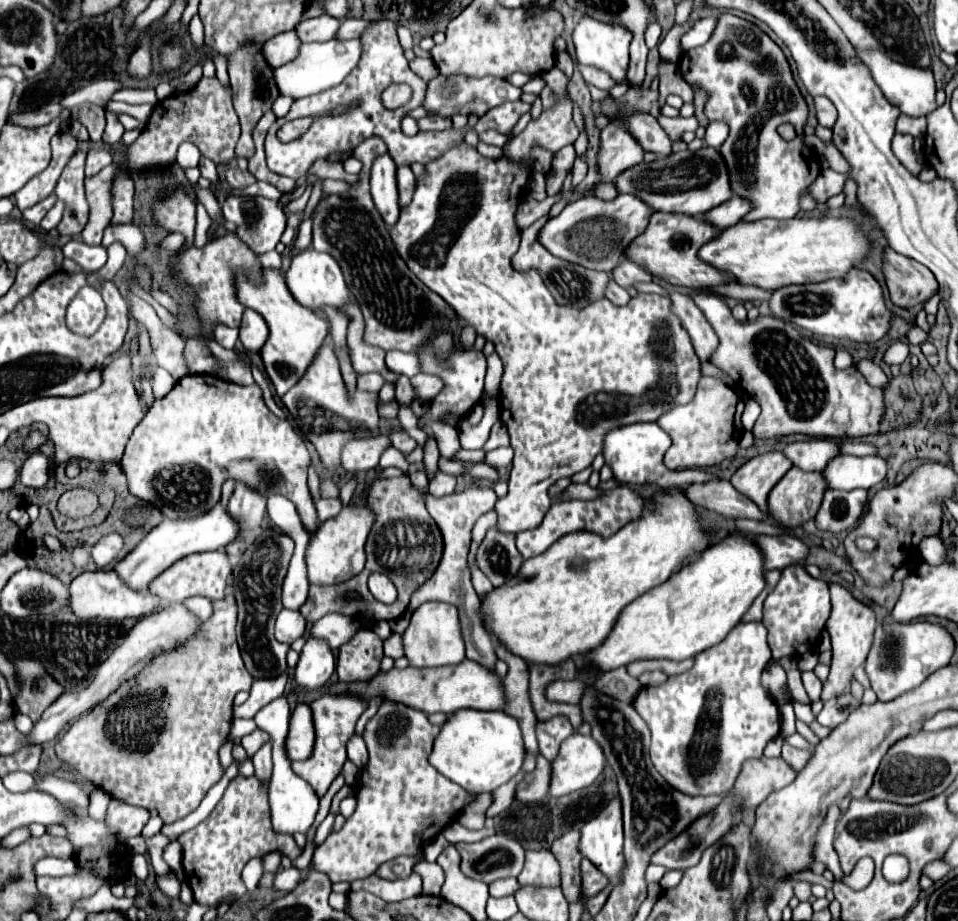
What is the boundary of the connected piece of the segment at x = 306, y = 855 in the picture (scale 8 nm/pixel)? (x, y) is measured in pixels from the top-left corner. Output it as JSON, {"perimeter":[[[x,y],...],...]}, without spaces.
{"perimeter":[[[307,845],[306,848],[304,848],[306,852],[302,852],[296,860],[292,860],[292,866],[294,868],[298,868],[298,870],[304,870],[308,864],[310,864],[310,860],[312,860],[312,854],[314,854],[315,846]]]}

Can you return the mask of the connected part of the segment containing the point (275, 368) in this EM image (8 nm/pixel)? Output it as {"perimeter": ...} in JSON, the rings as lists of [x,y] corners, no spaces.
{"perimeter":[[[264,270],[264,286],[252,286],[244,276],[238,276],[236,290],[238,290],[240,302],[244,306],[260,312],[270,328],[270,336],[268,336],[266,344],[262,346],[260,354],[264,360],[266,374],[270,376],[270,380],[276,388],[276,394],[284,396],[292,386],[296,386],[300,382],[300,378],[306,374],[308,366],[314,362],[320,346],[324,344],[324,340],[330,332],[330,324],[326,318],[322,318],[314,310],[302,306],[292,296],[292,292],[288,292],[284,274],[280,274],[278,270]]]}

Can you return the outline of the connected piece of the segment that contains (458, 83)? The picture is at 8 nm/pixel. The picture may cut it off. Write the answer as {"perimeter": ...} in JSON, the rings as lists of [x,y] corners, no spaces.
{"perimeter":[[[438,74],[436,78],[432,78],[428,82],[428,90],[426,90],[426,98],[422,102],[422,106],[432,114],[432,116],[440,116],[440,118],[452,118],[454,114],[462,114],[462,116],[484,116],[488,110],[508,102],[508,100],[518,100],[522,94],[520,88],[512,86],[506,78],[496,78],[496,76],[484,76],[484,78],[472,78],[466,74]]]}

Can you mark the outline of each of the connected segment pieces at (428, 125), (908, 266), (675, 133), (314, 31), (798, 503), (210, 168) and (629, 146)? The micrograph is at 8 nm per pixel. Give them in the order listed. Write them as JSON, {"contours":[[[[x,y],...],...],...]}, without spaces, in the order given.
{"contours":[[[[430,116],[418,120],[418,128],[422,132],[428,132],[428,130],[448,130],[450,126],[452,126],[450,120],[440,120],[440,118],[430,118]]],[[[890,248],[886,250],[884,276],[890,298],[900,308],[914,308],[928,300],[938,288],[938,282],[928,268],[892,252]]],[[[660,116],[658,122],[668,132],[668,136],[672,136],[674,142],[680,140],[682,132],[686,132],[686,130],[694,132],[698,128],[698,120],[694,116],[692,118],[666,118],[666,116]]],[[[322,14],[318,18],[310,18],[302,24],[298,24],[294,30],[298,32],[302,42],[326,42],[336,38],[336,32],[340,28],[340,20],[328,14]]],[[[790,468],[770,492],[770,512],[786,528],[794,528],[814,518],[826,492],[822,472],[804,472]]],[[[200,158],[200,164],[198,164],[198,168],[200,168],[200,172],[202,172],[202,176],[204,178],[208,178],[210,182],[214,182],[214,180],[218,180],[218,178],[210,178],[210,176],[218,176],[218,172],[216,172],[216,164],[212,162],[212,160],[208,160],[208,158]]],[[[620,120],[602,128],[598,158],[602,180],[616,180],[618,174],[640,164],[644,158],[644,148],[630,132],[624,132],[624,128],[626,126],[622,126]]]]}

